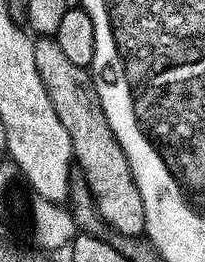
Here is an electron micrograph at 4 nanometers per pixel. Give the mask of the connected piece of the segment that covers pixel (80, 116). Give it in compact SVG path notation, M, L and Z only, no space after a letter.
M41 37L36 41L34 60L38 63L38 75L42 75L42 83L50 95L50 103L54 103L54 111L58 111L62 127L66 127L70 135L75 164L85 172L99 220L105 221L113 234L143 238L146 233L146 211L142 195L130 171L126 151L122 151L120 146L120 137L112 130L113 122L106 111L102 111L91 72L72 62L51 37Z

